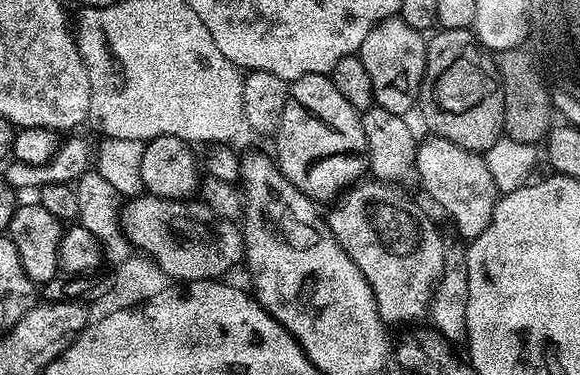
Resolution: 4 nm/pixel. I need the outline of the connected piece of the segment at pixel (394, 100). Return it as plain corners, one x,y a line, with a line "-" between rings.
400,16
380,21
363,39
359,56
367,75
371,75
373,99
376,105
392,113
408,114
408,109
418,104
421,80
425,74
426,38
422,30
411,27

